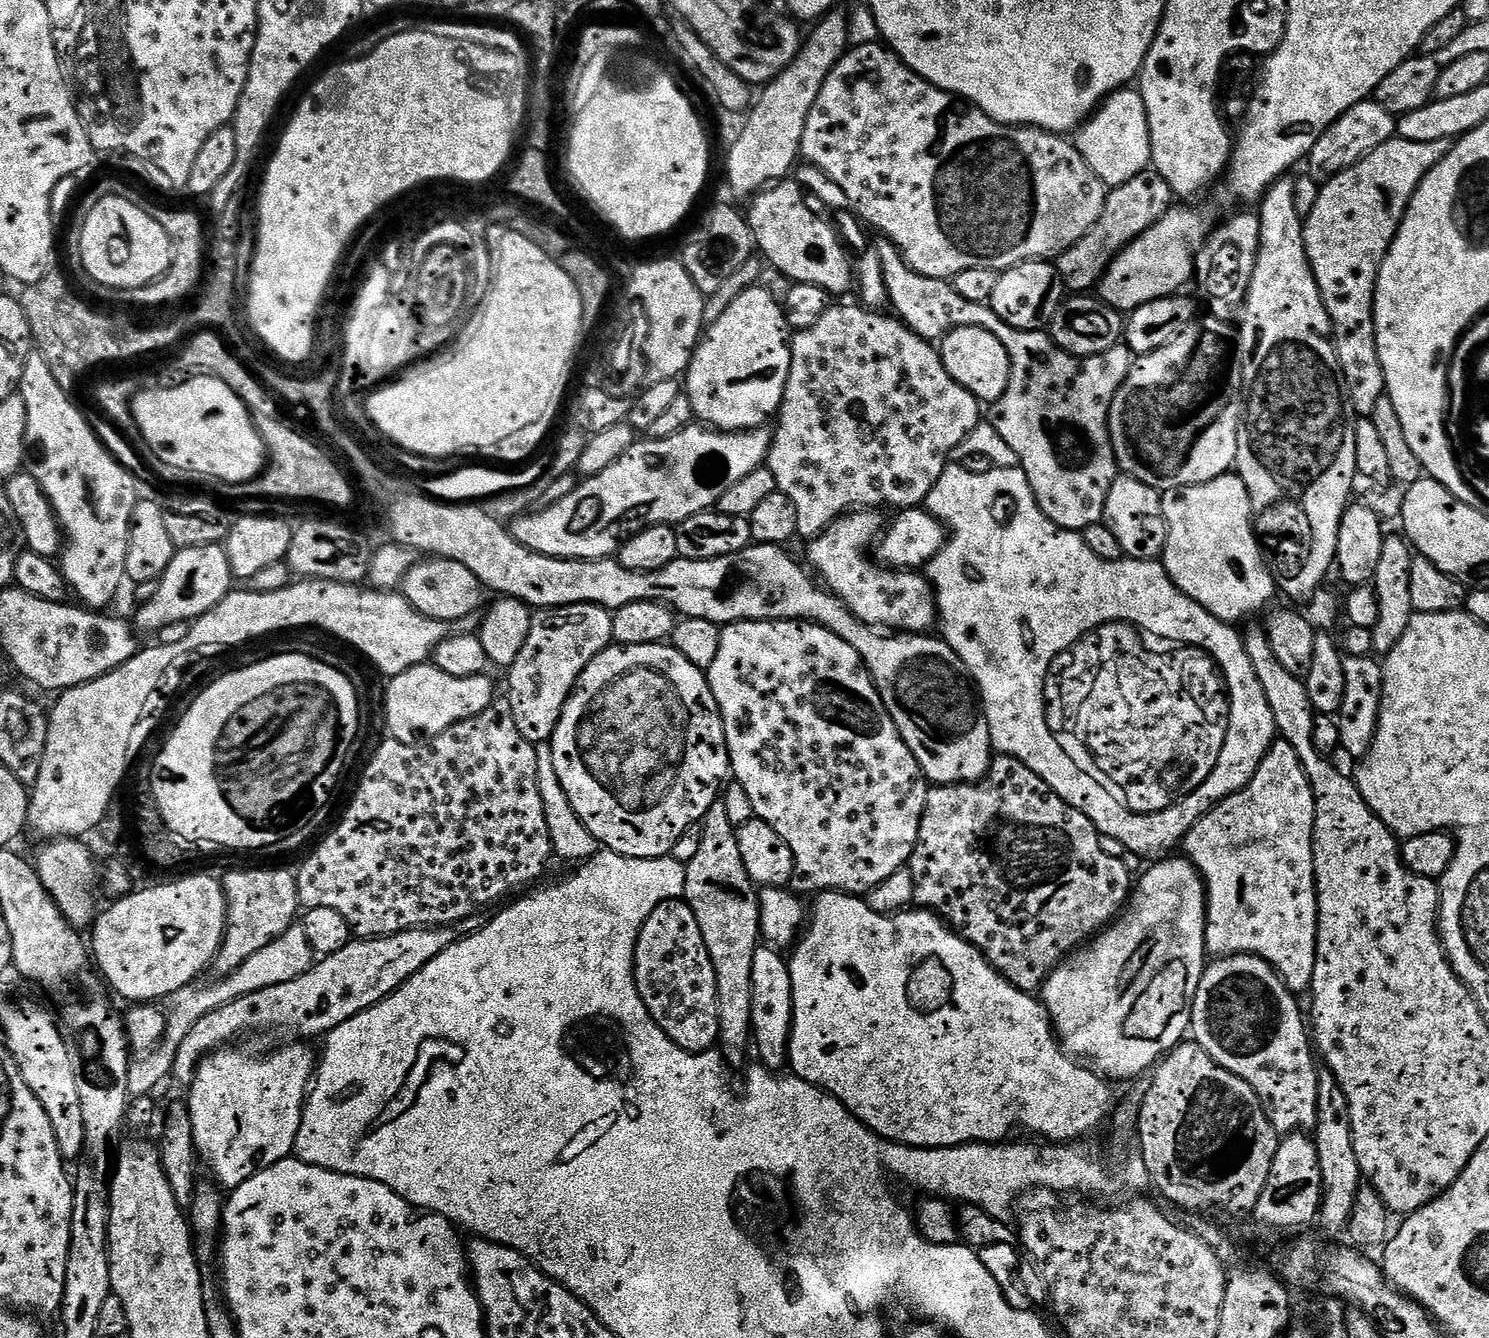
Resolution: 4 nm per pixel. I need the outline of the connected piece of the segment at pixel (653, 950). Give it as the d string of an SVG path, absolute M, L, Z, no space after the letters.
M683 899L664 900L646 918L636 939L634 974L638 994L650 1010L650 1018L682 1050L709 1051L719 1041L718 982L714 962L706 950L698 918Z

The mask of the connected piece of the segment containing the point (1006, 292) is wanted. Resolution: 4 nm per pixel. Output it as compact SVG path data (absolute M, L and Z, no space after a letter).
M1027 260L1012 268L1005 268L997 275L990 306L994 314L1002 318L1002 322L1018 330L1034 332L1051 321L1065 299L1066 289L1059 267L1046 260Z

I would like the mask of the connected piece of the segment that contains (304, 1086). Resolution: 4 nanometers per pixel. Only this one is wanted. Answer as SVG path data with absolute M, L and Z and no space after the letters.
M288 1042L285 1048L280 1048L277 1052L272 1052L269 1056L247 1056L244 1052L239 1052L236 1046L225 1046L218 1048L214 1052L208 1053L203 1060L196 1066L196 1073L191 1084L187 1085L188 1099L186 1105L190 1116L190 1122L193 1123L193 1142L196 1143L196 1150L201 1161L208 1163L208 1168L213 1172L215 1183L221 1189L231 1190L242 1186L242 1182L246 1182L254 1174L261 1172L263 1168L274 1166L280 1160L287 1160L293 1155L296 1147L296 1139L298 1138L298 1126L302 1122L302 1114L304 1113L304 1101L308 1099L310 1085L314 1080L314 1073L318 1067L318 1056L314 1051L308 1049L309 1045L304 1042Z

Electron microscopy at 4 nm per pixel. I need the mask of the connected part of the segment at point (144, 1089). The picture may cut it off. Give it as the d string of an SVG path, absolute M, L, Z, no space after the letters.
M297 922L288 927L286 933L276 938L270 946L258 950L258 953L251 955L238 970L214 981L216 983L206 987L191 984L164 996L160 1001L164 1013L163 1033L159 1042L145 1057L133 1059L129 1063L127 1072L129 1097L151 1095L153 1089L164 1078L166 1080L171 1075L177 1050L199 1019L204 1018L210 1011L218 1009L219 1006L228 1005L240 997L245 997L246 994L256 993L269 986L282 985L284 982L300 977L312 967L315 958L316 953L310 946L309 939L306 938L303 925Z

